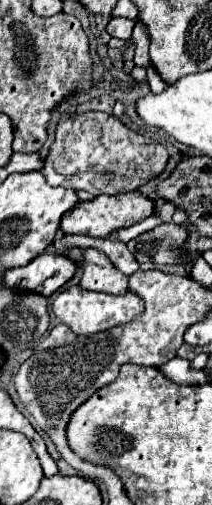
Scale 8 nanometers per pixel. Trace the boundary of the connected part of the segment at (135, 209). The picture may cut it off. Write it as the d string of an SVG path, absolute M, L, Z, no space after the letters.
M129 191L129 193L121 193L121 195L99 195L91 201L79 201L75 207L71 207L71 211L67 211L67 215L63 215L63 219L61 219L61 231L65 235L81 233L81 235L105 239L115 229L139 223L153 213L155 213L155 201L141 195L139 191Z

